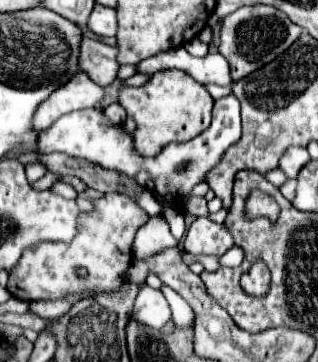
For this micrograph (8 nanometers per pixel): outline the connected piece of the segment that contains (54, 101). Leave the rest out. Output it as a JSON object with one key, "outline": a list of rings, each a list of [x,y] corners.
{"outline":[[[78,72],[74,78],[70,78],[70,82],[66,82],[66,86],[62,86],[62,90],[54,92],[46,102],[42,102],[42,108],[38,108],[38,114],[34,116],[34,130],[46,130],[66,112],[94,108],[104,96],[106,92],[100,84],[96,84],[88,74]]]}

